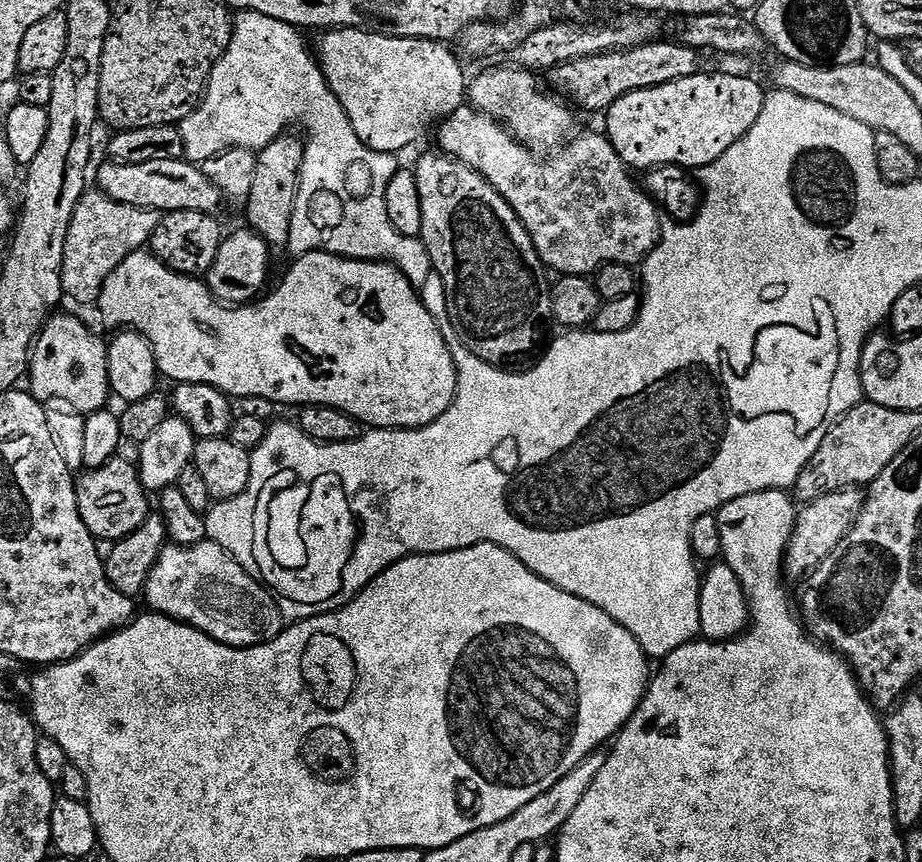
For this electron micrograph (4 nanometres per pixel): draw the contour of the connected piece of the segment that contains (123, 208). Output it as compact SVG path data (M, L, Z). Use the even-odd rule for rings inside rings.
M92 190L85 191L84 197L80 199L78 206L74 210L72 221L70 222L70 230L66 234L66 254L64 255L64 261L62 262L62 286L64 287L65 297L67 297L69 301L72 299L76 304L95 305L97 301L99 301L100 291L106 282L106 278L110 278L110 274L114 274L114 270L117 268L117 266L120 265L121 262L124 261L124 259L128 257L130 253L143 249L145 245L151 241L152 235L158 226L160 218L161 213L154 212L151 208L135 208L129 204L120 204L117 200L110 199L110 197L104 195L104 193L99 190L93 190L93 192Z

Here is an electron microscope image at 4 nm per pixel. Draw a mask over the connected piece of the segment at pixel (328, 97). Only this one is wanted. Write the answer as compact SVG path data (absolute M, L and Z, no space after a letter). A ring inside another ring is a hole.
M241 12L232 25L232 41L224 57L216 63L202 99L189 111L178 127L184 143L183 159L203 166L217 152L228 148L259 150L274 142L285 131L284 124L304 119L308 136L304 145L304 161L300 171L300 185L294 202L290 238L286 249L292 258L308 256L312 252L328 252L332 256L347 256L349 260L391 262L412 287L419 290L434 271L432 259L424 241L414 236L403 236L390 226L386 214L386 188L398 170L397 157L390 152L370 150L354 134L346 110L329 90L328 81L320 71L317 57L308 49L301 29L291 28L286 22L266 18L266 14Z

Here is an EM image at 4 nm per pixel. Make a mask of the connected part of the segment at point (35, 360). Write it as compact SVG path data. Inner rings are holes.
M49 315L48 323L36 338L30 361L30 391L41 402L50 396L62 398L62 402L70 402L70 406L85 414L103 409L110 400L108 345L78 317L60 315Z

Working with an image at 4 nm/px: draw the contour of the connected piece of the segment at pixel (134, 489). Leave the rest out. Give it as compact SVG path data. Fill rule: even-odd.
M117 454L105 465L92 471L85 471L84 477L76 480L76 497L78 498L78 514L82 514L82 522L86 522L86 530L95 536L97 541L115 542L134 534L142 522L150 515L148 509L149 493L140 485L140 476L135 463L123 460Z

